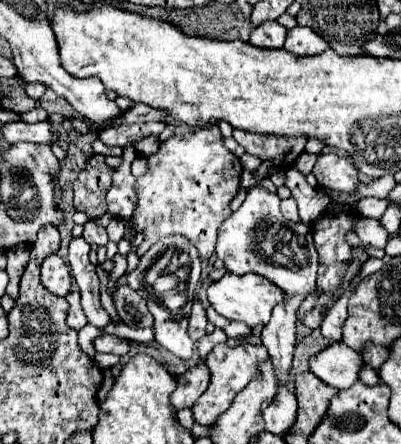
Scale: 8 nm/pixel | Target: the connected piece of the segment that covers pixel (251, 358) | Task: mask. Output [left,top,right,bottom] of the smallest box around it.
[193,344,267,424]

